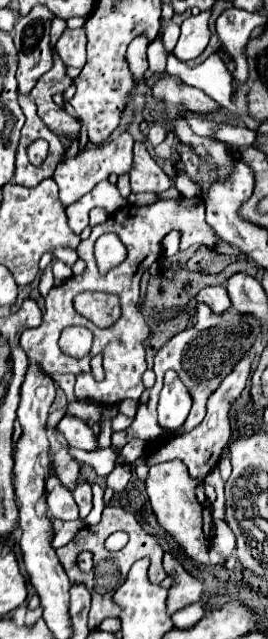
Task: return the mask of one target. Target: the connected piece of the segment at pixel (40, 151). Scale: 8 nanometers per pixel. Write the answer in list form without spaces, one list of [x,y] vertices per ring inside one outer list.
[[[45,139],[36,140],[27,148],[27,155],[35,167],[41,167],[45,157],[47,157],[47,141]]]

